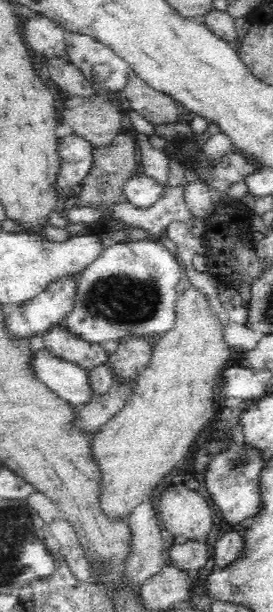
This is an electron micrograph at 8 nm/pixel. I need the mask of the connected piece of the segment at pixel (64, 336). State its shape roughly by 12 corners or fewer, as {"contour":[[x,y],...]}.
{"contour":[[63,322],[43,333],[44,348],[88,370],[108,361],[99,342]]}

